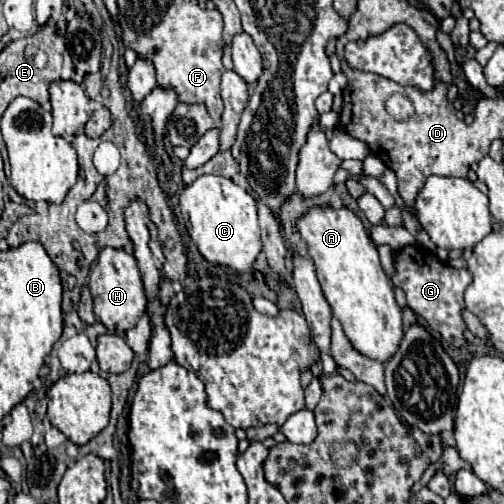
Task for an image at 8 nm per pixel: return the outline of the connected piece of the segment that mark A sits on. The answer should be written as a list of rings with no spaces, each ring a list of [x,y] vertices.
[[[313,208],[297,222],[301,236],[307,240],[307,254],[317,266],[317,278],[323,294],[339,318],[345,336],[353,348],[377,362],[387,362],[403,338],[401,308],[393,296],[393,282],[383,272],[375,244],[367,228],[349,208]]]

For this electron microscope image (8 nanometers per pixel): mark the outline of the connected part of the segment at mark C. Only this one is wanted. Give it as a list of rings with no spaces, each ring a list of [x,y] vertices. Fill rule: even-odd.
[[[205,174],[183,188],[179,194],[179,208],[191,240],[207,262],[229,266],[235,272],[251,270],[261,252],[261,234],[257,224],[257,202],[247,190],[229,178]]]

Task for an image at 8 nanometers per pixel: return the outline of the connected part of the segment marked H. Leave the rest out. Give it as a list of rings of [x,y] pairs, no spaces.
[[[103,248],[87,276],[87,286],[93,296],[95,316],[105,324],[107,330],[113,330],[117,334],[127,332],[129,328],[133,328],[139,322],[139,318],[147,310],[147,296],[145,296],[145,288],[141,282],[137,262],[125,250]]]

